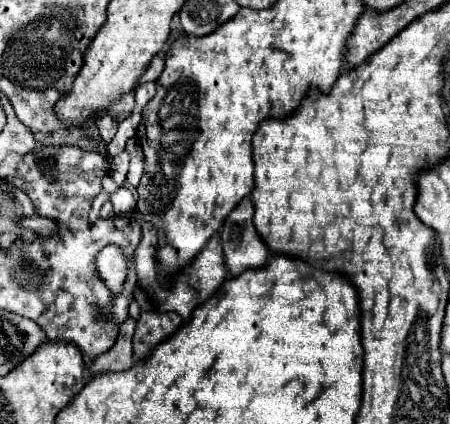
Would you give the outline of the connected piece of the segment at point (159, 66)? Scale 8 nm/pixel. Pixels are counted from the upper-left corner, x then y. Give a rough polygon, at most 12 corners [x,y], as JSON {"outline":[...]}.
{"outline":[[154,57],[140,81],[156,81],[164,69],[164,59]]}

